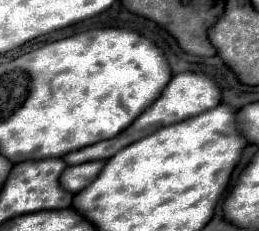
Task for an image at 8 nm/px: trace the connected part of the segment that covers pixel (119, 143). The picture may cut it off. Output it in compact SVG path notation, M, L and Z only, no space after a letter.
M179 73L175 77L171 77L171 81L167 83L167 87L161 91L159 99L147 107L147 111L143 111L143 115L139 115L139 119L135 119L123 133L119 133L117 137L113 139L107 139L107 141L99 141L91 147L83 147L79 151L73 151L69 155L63 157L63 161L67 165L79 165L79 163L87 163L87 161L99 161L99 159L109 159L111 155L115 155L115 151L121 151L123 147L143 139L143 135L151 135L151 131L157 131L159 127L167 127L167 125L175 125L175 123L181 123L189 117L195 117L195 115L201 115L213 107L217 107L221 101L221 93L217 89L217 85L213 83L213 79L209 79L207 75L201 75L201 73Z

